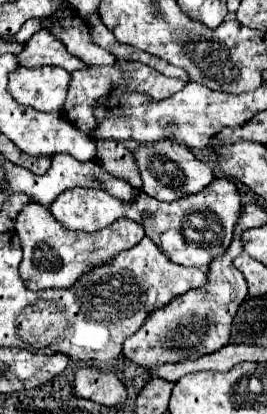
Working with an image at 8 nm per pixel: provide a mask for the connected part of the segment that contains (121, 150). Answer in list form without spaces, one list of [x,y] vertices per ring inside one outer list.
[[[96,141],[98,157],[96,161],[114,177],[124,177],[132,187],[142,187],[142,177],[138,171],[138,163],[132,155],[128,143],[118,141]]]

